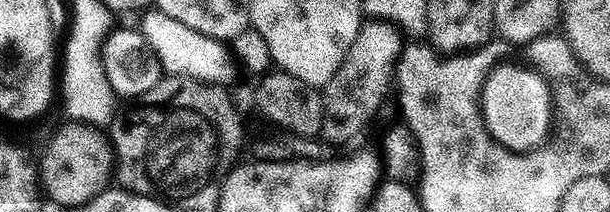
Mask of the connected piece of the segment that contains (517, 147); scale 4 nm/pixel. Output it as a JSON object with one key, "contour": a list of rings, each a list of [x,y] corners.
{"contour":[[[504,64],[487,73],[480,113],[494,141],[515,153],[526,153],[547,139],[551,127],[549,83],[537,71]]]}

